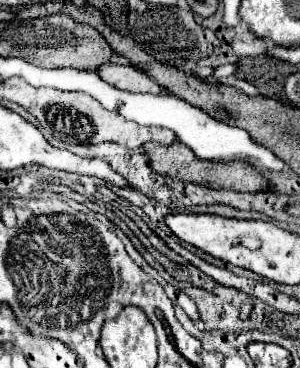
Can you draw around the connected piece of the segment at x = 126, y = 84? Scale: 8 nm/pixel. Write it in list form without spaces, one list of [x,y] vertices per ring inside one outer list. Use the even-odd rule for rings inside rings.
[[[122,56],[112,59],[112,63],[104,63],[104,67],[96,69],[100,79],[104,79],[108,85],[124,91],[134,91],[134,93],[154,93],[154,95],[164,95],[168,93],[166,89],[158,87],[148,75],[144,75],[140,69],[132,67],[132,64]]]

